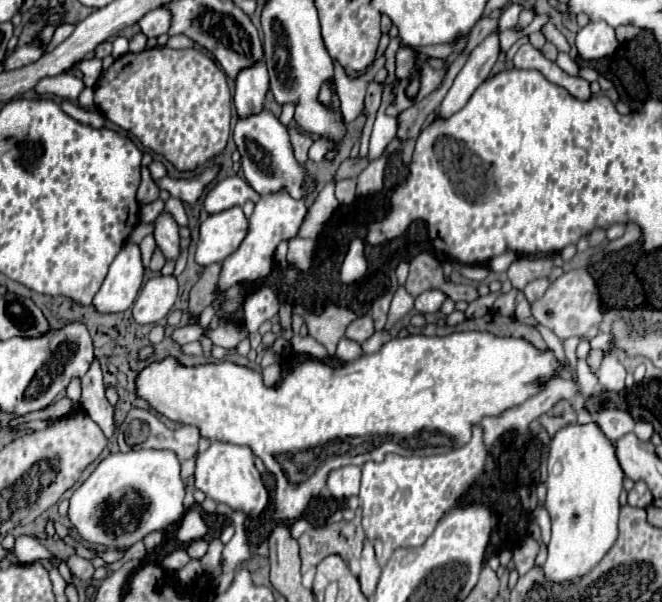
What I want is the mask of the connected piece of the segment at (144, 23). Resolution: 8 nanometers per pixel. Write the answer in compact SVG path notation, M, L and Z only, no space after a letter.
M167 6L155 8L153 12L147 12L141 20L139 20L139 28L147 38L157 38L161 34L165 34L171 26L171 10Z

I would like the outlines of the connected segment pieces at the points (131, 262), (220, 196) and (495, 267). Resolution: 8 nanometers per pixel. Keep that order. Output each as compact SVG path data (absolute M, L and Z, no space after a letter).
M125 244L117 254L109 272L93 298L93 308L99 314L125 312L135 302L143 284L143 264L137 244Z
M231 176L225 178L221 182L217 182L207 198L205 198L205 210L209 214L217 214L223 210L229 210L233 206L243 206L247 200L257 202L261 196L239 176Z
M505 252L505 254L501 254L501 256L491 258L487 266L489 266L489 270L493 270L493 272L505 272L515 260L517 260L517 254L515 254L515 252Z

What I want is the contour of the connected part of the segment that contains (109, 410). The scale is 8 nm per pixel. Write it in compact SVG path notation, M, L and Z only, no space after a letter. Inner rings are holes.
M97 360L89 368L89 372L81 378L81 382L83 382L83 394L81 394L79 404L87 410L91 420L99 424L103 434L111 438L115 432L115 412L113 412L113 406L105 398L103 376L101 376L101 368Z

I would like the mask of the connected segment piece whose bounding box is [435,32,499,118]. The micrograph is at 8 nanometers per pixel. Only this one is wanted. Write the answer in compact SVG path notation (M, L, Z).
M493 32L469 54L465 66L461 68L447 96L439 104L435 118L449 118L457 110L461 110L473 96L473 92L487 80L493 64L497 62L497 56L499 56L499 36L497 32Z

